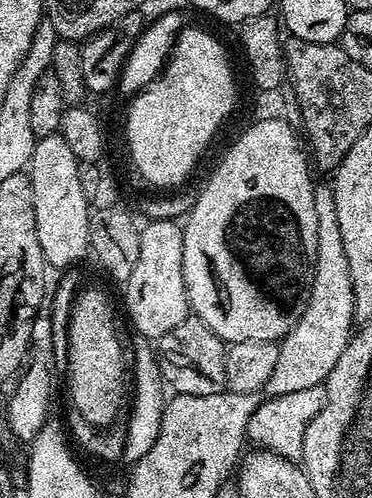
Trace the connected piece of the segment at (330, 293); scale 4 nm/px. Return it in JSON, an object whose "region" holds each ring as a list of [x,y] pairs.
{"region":[[[331,210],[318,211],[315,238],[315,266],[307,306],[299,322],[295,322],[285,339],[280,341],[275,374],[271,374],[263,389],[264,395],[269,398],[324,385],[331,370],[335,370],[335,362],[339,362],[343,350],[347,350],[349,337],[355,331],[355,294],[351,286],[351,266],[347,266],[343,234],[339,234],[339,222]]]}

